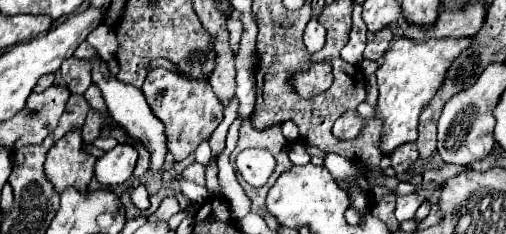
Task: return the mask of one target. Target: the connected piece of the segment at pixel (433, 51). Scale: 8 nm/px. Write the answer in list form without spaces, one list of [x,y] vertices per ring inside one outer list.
[[[398,37],[390,43],[390,49],[384,55],[384,63],[376,71],[378,77],[378,109],[376,117],[384,121],[382,129],[382,153],[392,153],[400,143],[414,141],[418,135],[420,111],[432,101],[440,83],[444,83],[444,75],[452,65],[452,59],[466,51],[472,45],[472,37],[468,39],[430,39],[424,43],[416,43],[408,37]]]

